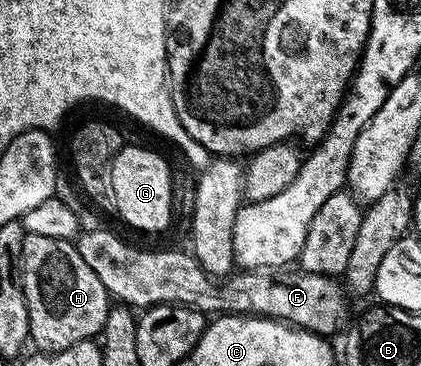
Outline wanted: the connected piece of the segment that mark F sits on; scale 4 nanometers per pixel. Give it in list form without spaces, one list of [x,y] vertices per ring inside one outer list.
[[[107,229],[80,232],[77,244],[81,259],[93,267],[97,279],[105,283],[108,294],[116,302],[139,311],[153,305],[190,305],[204,315],[242,313],[252,317],[269,317],[325,338],[330,338],[331,333],[339,328],[342,330],[348,324],[349,297],[344,286],[334,277],[302,271],[283,273],[287,271],[243,269],[232,272],[230,277],[216,279],[204,271],[194,252],[159,249],[150,253],[147,249],[130,249],[117,234]]]

